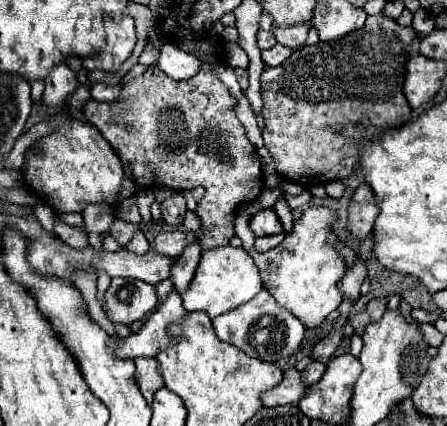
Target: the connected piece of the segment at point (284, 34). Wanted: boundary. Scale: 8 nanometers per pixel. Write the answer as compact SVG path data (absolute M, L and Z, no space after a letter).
M297 24L297 26L289 26L289 28L273 26L271 32L273 32L273 36L277 38L279 44L289 46L289 48L295 50L295 48L305 44L305 38L307 38L307 32L309 32L309 24Z

